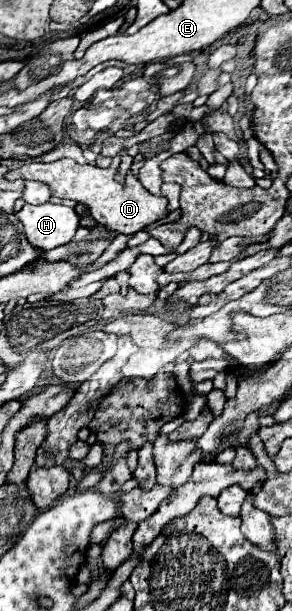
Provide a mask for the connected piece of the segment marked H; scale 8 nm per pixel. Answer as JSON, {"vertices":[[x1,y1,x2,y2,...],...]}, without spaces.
{"vertices":[[24,205,16,217,24,225,26,239,44,251,72,241,78,229,78,215,66,205]]}

